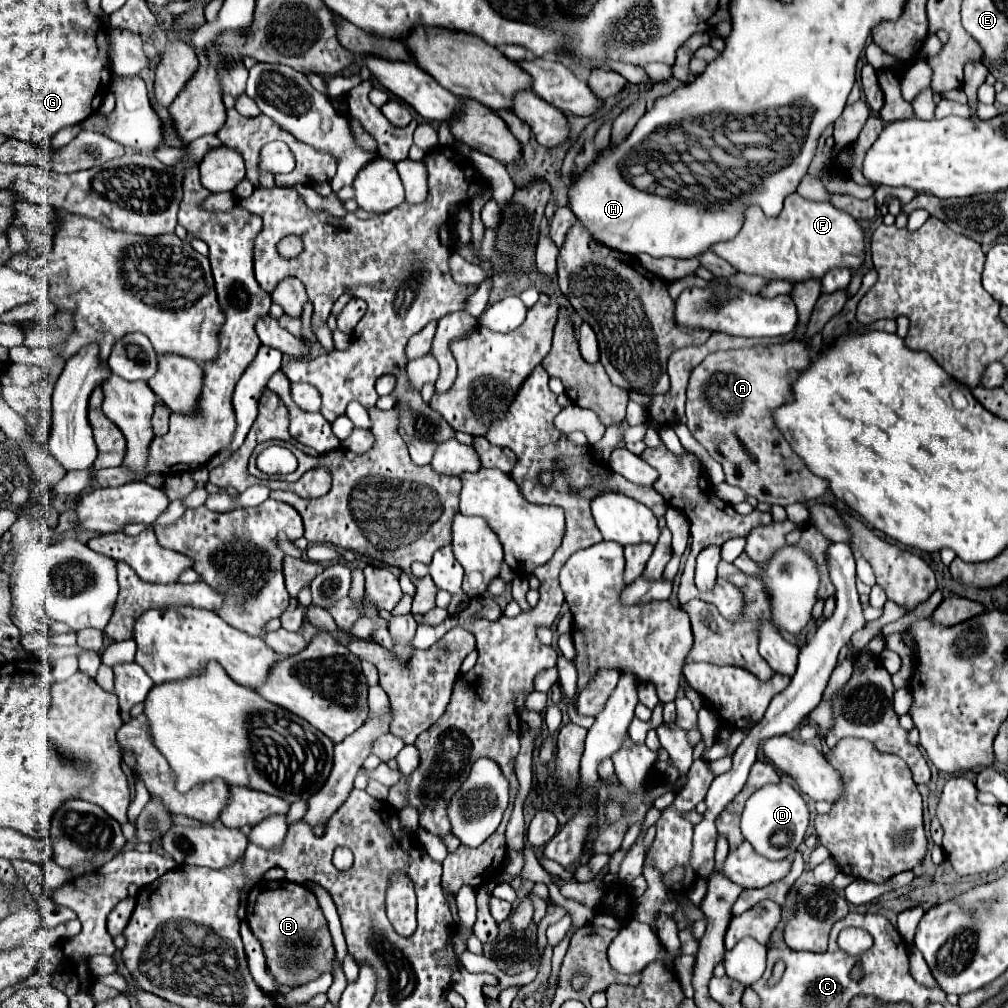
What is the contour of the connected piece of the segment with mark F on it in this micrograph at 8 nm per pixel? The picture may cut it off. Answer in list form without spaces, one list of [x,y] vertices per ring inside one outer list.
[[[798,193],[784,199],[784,209],[774,219],[768,219],[760,207],[746,209],[746,221],[740,233],[730,241],[714,245],[712,251],[742,273],[790,283],[822,279],[836,267],[858,271],[866,257],[864,231],[852,215],[836,209],[828,201],[808,201]]]

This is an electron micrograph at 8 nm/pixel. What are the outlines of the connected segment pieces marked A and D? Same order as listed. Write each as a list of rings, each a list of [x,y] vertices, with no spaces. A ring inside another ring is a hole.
[[[786,341],[780,345],[756,345],[750,349],[730,349],[708,355],[690,375],[688,399],[686,399],[686,425],[694,439],[724,467],[726,483],[742,487],[748,495],[770,505],[792,505],[818,499],[826,493],[828,481],[816,477],[806,463],[792,451],[782,431],[774,425],[772,411],[794,401],[792,383],[802,371],[812,365],[808,345],[804,341]],[[714,375],[714,397],[704,397],[704,389]]]
[[[788,783],[778,785],[764,785],[758,789],[748,801],[742,811],[742,835],[746,841],[752,843],[756,853],[764,855],[766,859],[784,859],[790,857],[798,845],[804,841],[804,833],[808,827],[808,805],[798,791],[794,791]]]

